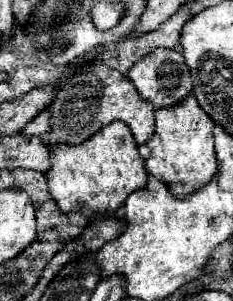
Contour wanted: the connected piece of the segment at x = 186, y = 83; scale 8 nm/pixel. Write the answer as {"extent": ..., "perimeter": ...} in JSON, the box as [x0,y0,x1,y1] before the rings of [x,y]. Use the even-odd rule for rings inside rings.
{"extent":[127,48,191,108],"perimeter":[[[159,48],[159,50],[155,50],[155,54],[147,54],[147,58],[139,58],[139,62],[135,62],[135,66],[131,66],[131,72],[127,72],[127,76],[135,84],[139,96],[149,100],[155,108],[173,106],[191,92],[191,76],[183,62],[183,54],[173,48],[171,50]]]}

